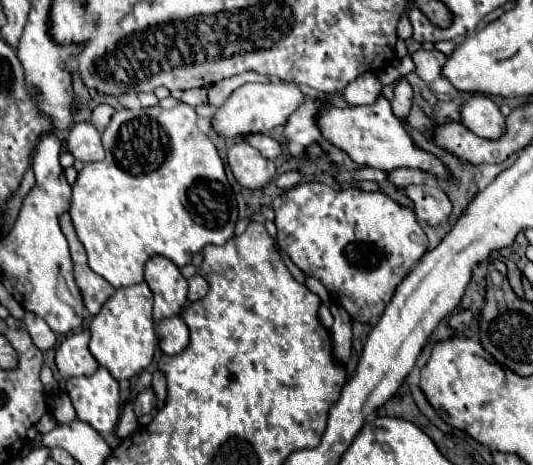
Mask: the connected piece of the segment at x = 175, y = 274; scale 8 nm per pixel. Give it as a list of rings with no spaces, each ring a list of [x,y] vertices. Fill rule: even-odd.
[[[154,255],[146,263],[144,279],[154,293],[154,321],[178,315],[188,293],[188,281],[182,277],[180,269],[170,259]]]

